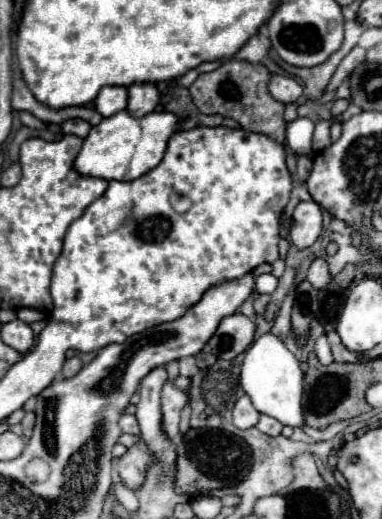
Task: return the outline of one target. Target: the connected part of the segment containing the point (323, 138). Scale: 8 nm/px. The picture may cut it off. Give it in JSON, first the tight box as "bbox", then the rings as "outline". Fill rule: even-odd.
{"bbox":[312,121,332,153],"outline":[[[330,121],[316,123],[316,131],[314,131],[314,137],[312,137],[312,151],[318,153],[324,147],[328,147],[330,143],[332,143],[330,141]]]}

